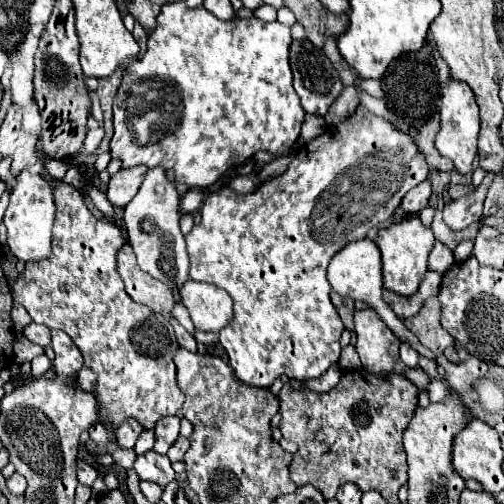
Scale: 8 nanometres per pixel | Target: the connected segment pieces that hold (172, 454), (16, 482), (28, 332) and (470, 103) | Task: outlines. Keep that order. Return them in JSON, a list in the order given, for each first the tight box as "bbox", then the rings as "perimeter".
[{"bbox":[167,437,189,463],"perimeter":[[[179,437],[179,439],[177,439],[177,441],[171,445],[171,449],[167,451],[167,457],[171,459],[171,463],[183,461],[183,457],[185,457],[187,449],[189,449],[189,439],[185,439],[185,437]]]},{"bbox":[7,473,27,495],"perimeter":[[[15,473],[13,477],[7,479],[7,489],[9,489],[11,493],[15,493],[15,495],[23,495],[25,489],[27,489],[27,481],[25,481],[25,477],[19,475],[19,473]]]},{"bbox":[23,323,51,347],"perimeter":[[[29,323],[25,329],[23,329],[23,337],[29,339],[31,343],[37,343],[41,347],[47,347],[51,343],[51,335],[49,335],[49,329],[45,325],[39,325],[39,323]]]},{"bbox":[435,81,479,175],"perimeter":[[[451,81],[441,97],[441,131],[437,133],[435,145],[441,155],[449,157],[455,169],[463,175],[473,171],[473,159],[477,157],[477,135],[479,135],[479,107],[471,87],[463,81]]]}]

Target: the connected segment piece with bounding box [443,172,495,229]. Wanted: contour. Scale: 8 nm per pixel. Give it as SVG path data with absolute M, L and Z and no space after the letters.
M488 172L481 185L471 195L465 195L465 197L455 199L455 201L445 205L443 221L451 229L465 229L465 227L481 221L481 217L483 217L483 199L485 199L494 177L493 173Z

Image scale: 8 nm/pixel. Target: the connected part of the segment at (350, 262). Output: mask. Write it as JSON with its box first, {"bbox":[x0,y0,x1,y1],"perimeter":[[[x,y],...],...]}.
{"bbox":[327,237,435,361],"perimeter":[[[363,237],[363,239],[357,239],[357,241],[353,241],[353,243],[347,243],[337,255],[333,255],[333,259],[331,259],[329,267],[327,267],[327,279],[329,279],[331,287],[333,287],[333,291],[337,291],[337,293],[343,295],[343,297],[351,297],[353,301],[365,301],[371,309],[375,309],[375,311],[381,315],[381,319],[387,321],[387,327],[391,327],[391,331],[397,333],[397,337],[401,337],[405,343],[409,343],[409,345],[411,345],[417,353],[421,353],[423,357],[435,361],[435,353],[429,353],[427,347],[421,345],[419,339],[415,339],[415,337],[411,335],[411,331],[403,325],[403,321],[401,321],[397,315],[393,315],[393,311],[383,303],[383,299],[381,299],[381,291],[383,291],[381,251],[379,251],[379,247],[377,247],[375,241]]]}

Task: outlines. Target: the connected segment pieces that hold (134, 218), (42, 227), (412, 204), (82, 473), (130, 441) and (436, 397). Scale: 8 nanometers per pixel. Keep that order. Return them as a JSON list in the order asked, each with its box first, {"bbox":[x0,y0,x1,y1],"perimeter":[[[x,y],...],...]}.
[{"bbox":[123,167,189,293],"perimeter":[[[155,167],[147,171],[139,193],[125,207],[123,215],[129,243],[137,255],[137,265],[157,281],[165,283],[173,293],[177,293],[189,279],[189,255],[185,237],[179,229],[179,203],[181,197],[175,191],[173,183],[165,177],[165,171],[161,167]]]},{"bbox":[3,171,55,261],"perimeter":[[[21,171],[17,175],[17,185],[9,195],[9,207],[5,211],[3,223],[7,227],[7,245],[13,255],[21,261],[43,261],[51,257],[51,229],[55,223],[55,203],[51,185],[37,173]]]},{"bbox":[403,179,431,215],"perimeter":[[[425,179],[403,197],[403,209],[411,215],[417,215],[429,203],[429,197],[431,197],[431,183]]]},{"bbox":[77,461,97,487],"perimeter":[[[78,461],[77,479],[79,479],[81,483],[85,483],[85,485],[89,485],[89,487],[91,487],[91,485],[93,485],[93,481],[97,479],[97,471],[95,471],[95,467],[91,467],[89,463]]]},{"bbox":[115,419,143,449],"perimeter":[[[125,419],[121,423],[121,427],[115,431],[119,447],[125,447],[125,449],[135,447],[135,441],[137,441],[141,431],[143,431],[143,427],[141,427],[141,423],[137,419]]]},{"bbox":[427,379,451,403],"perimeter":[[[431,379],[427,391],[429,391],[429,397],[431,397],[433,403],[443,401],[443,399],[447,399],[447,397],[451,395],[451,393],[449,393],[449,387],[447,387],[443,381],[437,381],[437,379]]]}]

